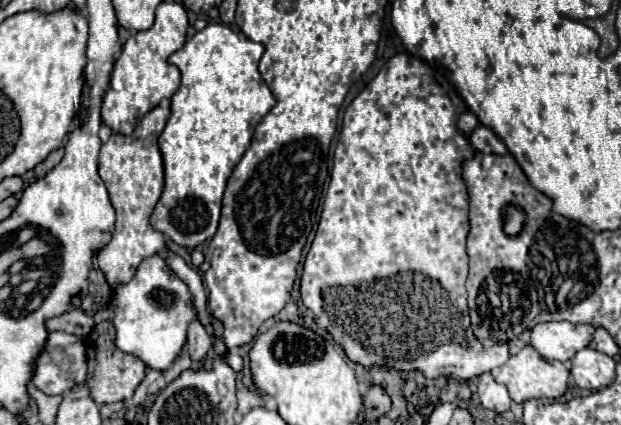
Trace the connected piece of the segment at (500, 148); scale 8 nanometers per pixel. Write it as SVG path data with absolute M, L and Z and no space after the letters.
M478 125L472 133L470 133L470 141L472 145L480 151L480 153L496 153L496 155L506 155L508 149L506 145L500 141L500 137L484 125Z

